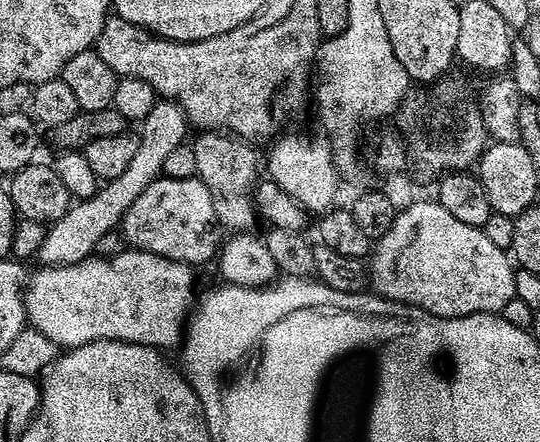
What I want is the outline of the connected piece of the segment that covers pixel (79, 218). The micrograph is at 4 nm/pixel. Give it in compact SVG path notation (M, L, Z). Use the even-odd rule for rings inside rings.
M164 98L158 99L157 104L151 106L151 114L147 114L147 118L139 121L141 132L136 133L135 154L132 156L127 170L123 170L123 174L119 174L119 178L104 181L91 198L70 203L67 214L63 214L63 218L59 218L54 224L46 227L43 246L36 254L36 259L41 260L42 265L74 264L80 260L88 260L94 255L95 242L103 234L114 231L120 225L131 202L135 202L135 198L143 190L147 190L147 186L151 186L153 180L162 175L161 167L164 160L167 159L169 151L175 150L175 146L186 143L186 121L181 118L165 120L165 116L178 115L178 112L176 103Z

